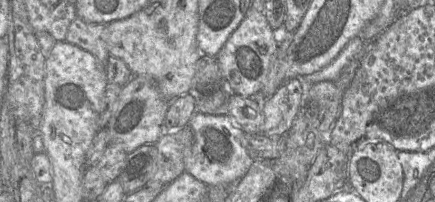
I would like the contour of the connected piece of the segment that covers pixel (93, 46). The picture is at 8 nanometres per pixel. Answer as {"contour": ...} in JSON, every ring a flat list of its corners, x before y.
{"contour":[[76,17,68,28,65,40,90,52,102,65,106,66,110,52,102,38,104,29,105,24,90,23]]}

